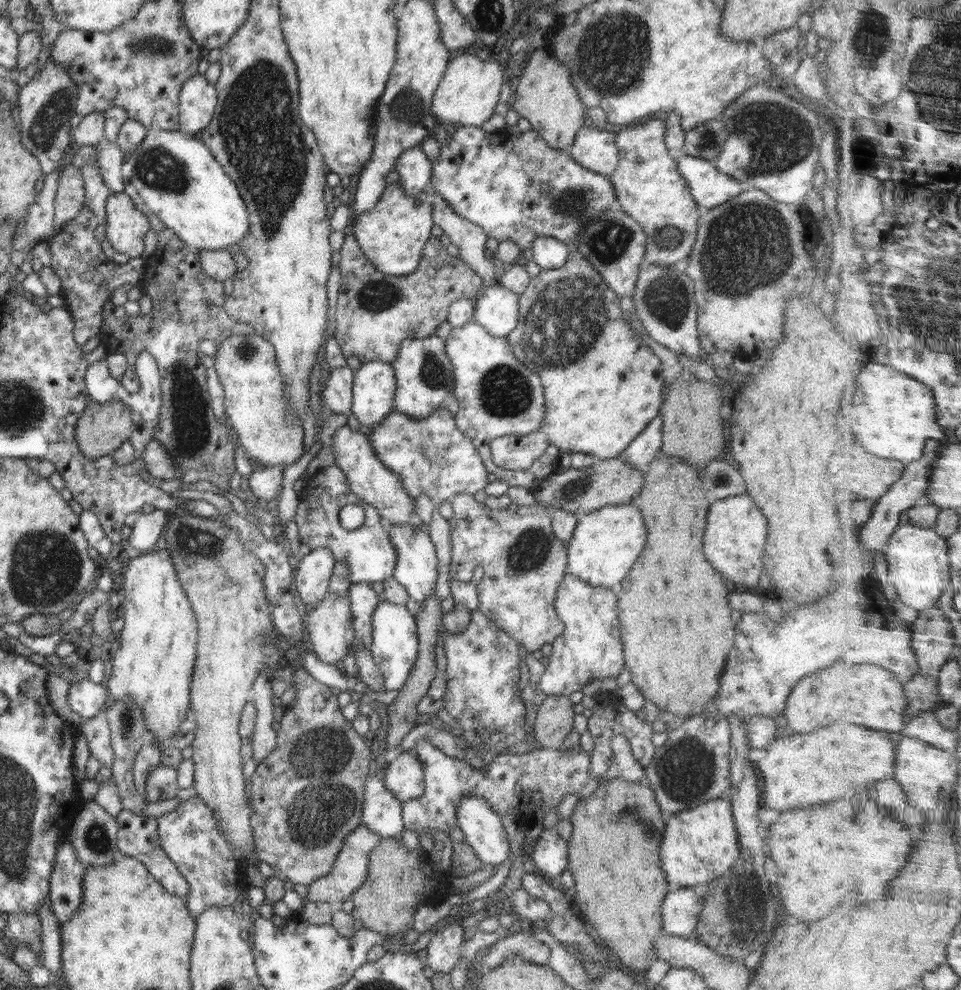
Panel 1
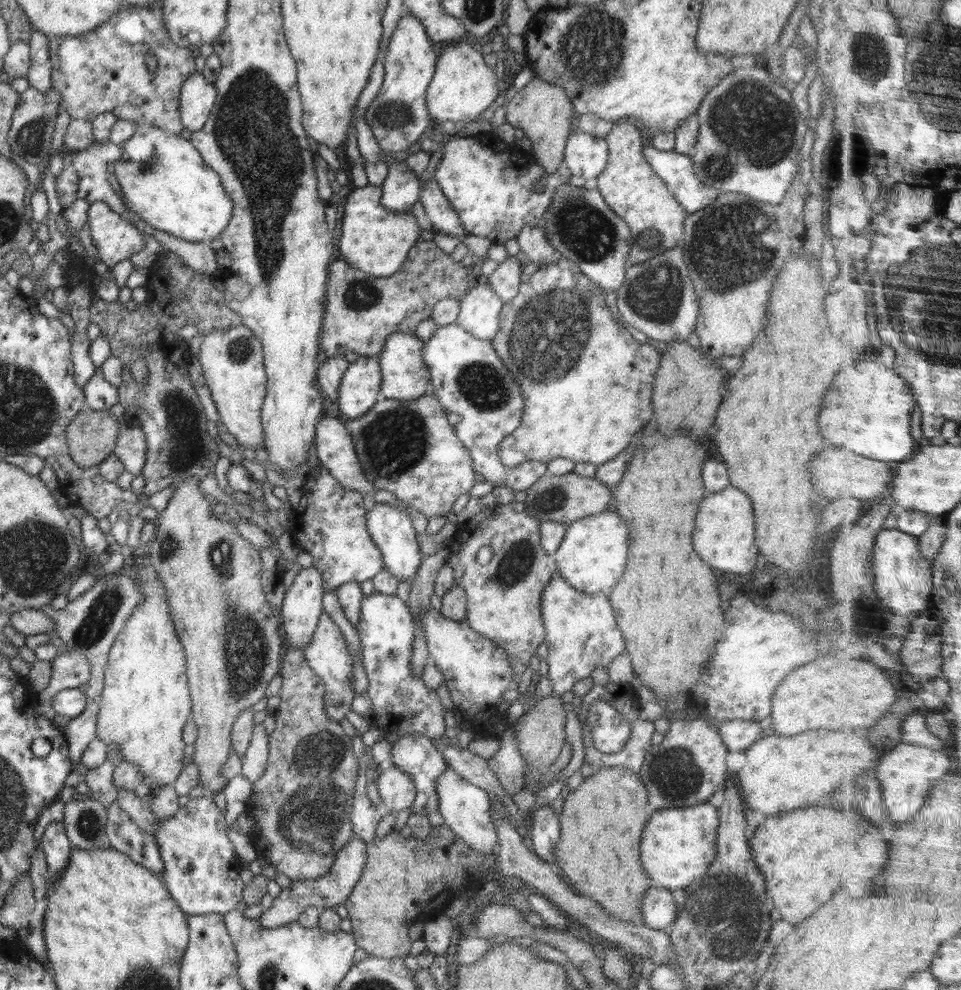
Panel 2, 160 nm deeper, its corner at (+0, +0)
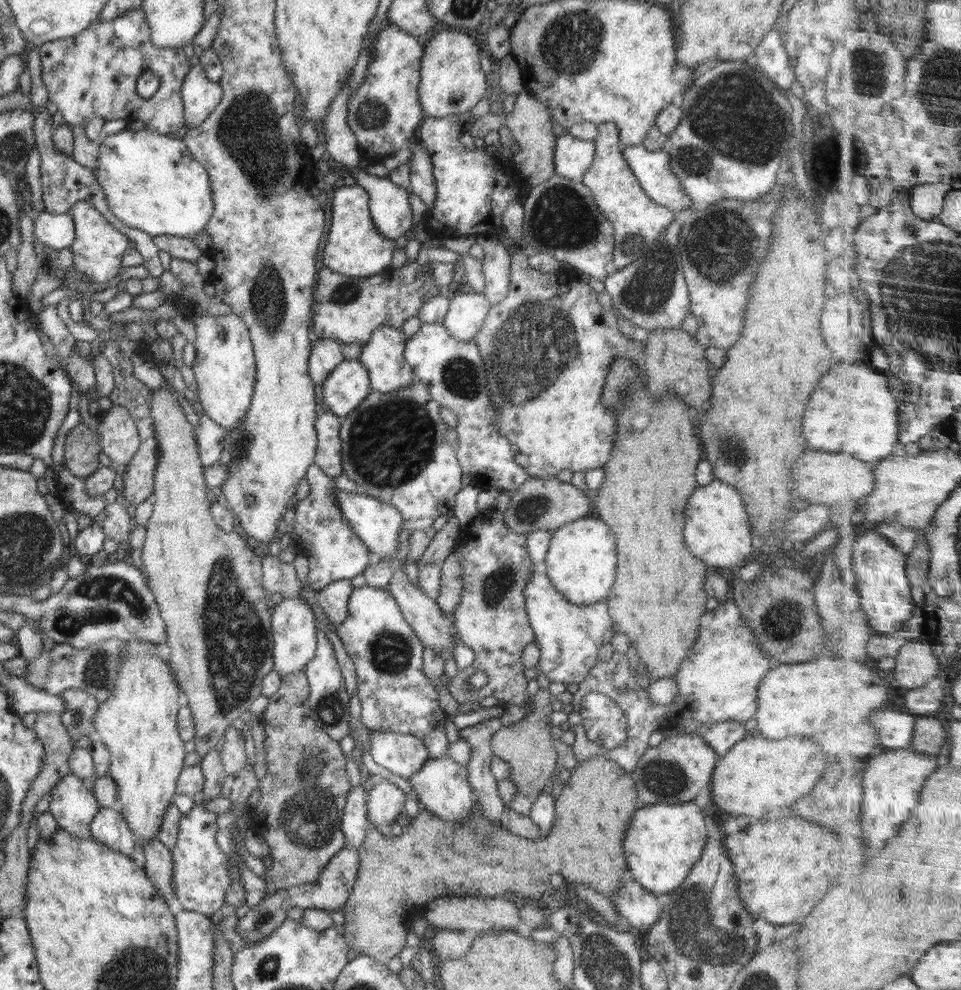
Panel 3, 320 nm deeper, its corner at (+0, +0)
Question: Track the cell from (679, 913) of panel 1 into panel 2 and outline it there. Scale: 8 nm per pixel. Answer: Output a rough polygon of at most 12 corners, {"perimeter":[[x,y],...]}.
{"perimeter":[[651,886],[641,900],[643,925],[665,930],[676,922],[672,892]]}

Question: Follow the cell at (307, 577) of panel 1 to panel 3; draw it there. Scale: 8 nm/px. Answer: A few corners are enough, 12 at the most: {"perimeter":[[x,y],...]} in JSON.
{"perimeter":[[302,596],[272,606],[273,670],[305,670],[317,622]]}

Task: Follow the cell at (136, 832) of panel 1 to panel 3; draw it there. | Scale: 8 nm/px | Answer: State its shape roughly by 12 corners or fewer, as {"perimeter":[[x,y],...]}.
{"perimeter":[[100,807],[90,833],[131,859],[139,846],[119,810]]}

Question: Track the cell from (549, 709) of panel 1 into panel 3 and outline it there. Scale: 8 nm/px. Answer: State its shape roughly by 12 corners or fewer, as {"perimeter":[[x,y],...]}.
{"perimeter":[[550,696],[490,739],[516,793],[539,795],[556,769]]}

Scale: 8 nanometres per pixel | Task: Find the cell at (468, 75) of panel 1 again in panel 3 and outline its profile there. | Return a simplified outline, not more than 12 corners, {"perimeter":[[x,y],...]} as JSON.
{"perimeter":[[465,32],[422,39],[418,98],[428,117],[476,107],[482,49]]}

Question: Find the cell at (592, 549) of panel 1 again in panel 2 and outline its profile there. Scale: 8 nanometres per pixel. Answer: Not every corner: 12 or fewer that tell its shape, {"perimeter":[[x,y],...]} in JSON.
{"perimeter":[[612,509],[571,522],[553,554],[576,591],[607,597],[628,558]]}

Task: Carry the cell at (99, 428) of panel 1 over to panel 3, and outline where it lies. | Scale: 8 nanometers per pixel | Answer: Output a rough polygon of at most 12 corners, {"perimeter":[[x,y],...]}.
{"perimeter":[[70,429],[63,465],[86,479],[99,468],[100,436]]}

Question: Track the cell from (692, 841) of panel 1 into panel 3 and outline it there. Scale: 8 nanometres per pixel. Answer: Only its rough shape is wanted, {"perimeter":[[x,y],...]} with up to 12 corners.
{"perimeter":[[693,801],[640,805],[623,840],[632,879],[658,896],[704,852]]}

